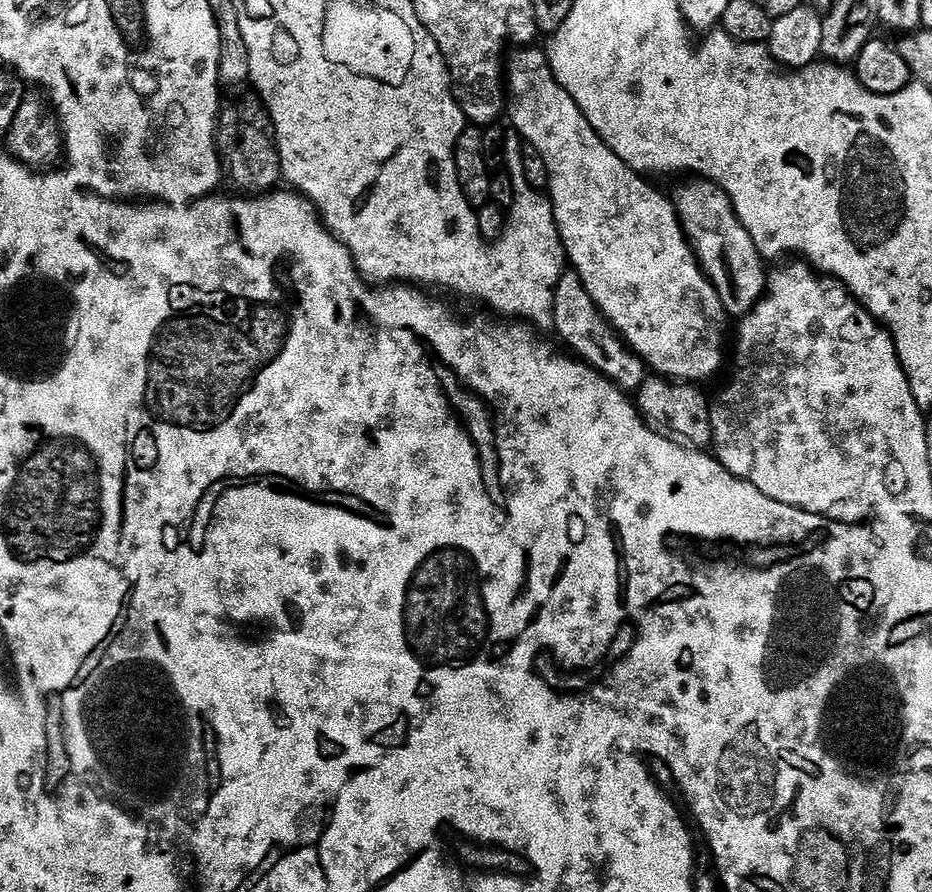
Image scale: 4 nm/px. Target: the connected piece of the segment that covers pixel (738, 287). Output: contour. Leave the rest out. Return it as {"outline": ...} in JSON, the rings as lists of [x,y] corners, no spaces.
{"outline":[[[692,178],[689,184],[684,184],[674,196],[675,211],[680,216],[680,225],[684,228],[684,234],[688,243],[692,245],[692,252],[696,261],[708,276],[708,281],[718,290],[718,298],[722,298],[722,306],[726,309],[729,317],[743,318],[749,316],[756,309],[756,304],[764,297],[768,287],[769,273],[764,272],[766,261],[761,256],[758,246],[754,246],[754,238],[742,226],[742,222],[736,217],[736,211],[732,209],[732,203],[728,195],[703,178]]]}

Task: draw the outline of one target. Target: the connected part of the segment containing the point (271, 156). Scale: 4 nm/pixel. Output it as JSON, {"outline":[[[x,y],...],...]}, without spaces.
{"outline":[[[251,98],[244,108],[225,107],[216,130],[216,150],[220,153],[223,171],[232,179],[240,194],[267,194],[281,183],[280,155],[276,149],[276,130],[268,110],[259,99]]]}

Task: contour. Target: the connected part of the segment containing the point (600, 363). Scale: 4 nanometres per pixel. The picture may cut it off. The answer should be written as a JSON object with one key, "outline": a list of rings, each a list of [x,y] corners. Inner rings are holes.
{"outline":[[[571,270],[565,271],[556,287],[552,328],[564,339],[563,347],[573,357],[583,360],[585,364],[609,378],[615,377],[616,364],[628,364],[634,360],[632,349],[616,335],[615,328],[600,313],[580,277]]]}

